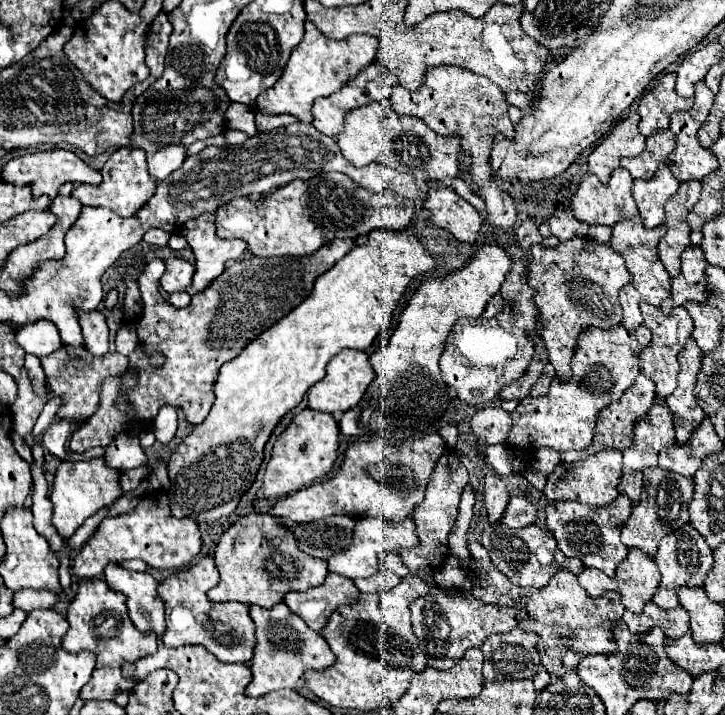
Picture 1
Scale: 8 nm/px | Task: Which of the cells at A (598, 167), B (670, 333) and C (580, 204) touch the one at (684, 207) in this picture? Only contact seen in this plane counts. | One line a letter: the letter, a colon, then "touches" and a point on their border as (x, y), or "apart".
A: apart
B: apart
C: apart

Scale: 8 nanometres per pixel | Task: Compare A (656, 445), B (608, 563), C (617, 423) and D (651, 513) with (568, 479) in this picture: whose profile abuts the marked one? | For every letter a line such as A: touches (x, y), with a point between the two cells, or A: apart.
A: touches (621, 474)
B: touches (584, 503)
C: touches (593, 454)
D: apart

